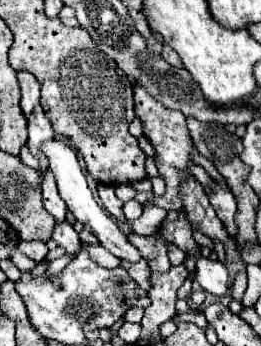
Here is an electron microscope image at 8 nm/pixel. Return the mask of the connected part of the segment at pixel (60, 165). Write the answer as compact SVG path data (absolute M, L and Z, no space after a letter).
M55 137L55 139L45 141L43 145L39 145L39 151L49 159L49 169L53 171L53 175L55 175L55 179L57 179L59 193L61 193L63 201L67 203L67 207L73 211L75 219L81 221L81 223L85 225L85 229L87 229L89 233L93 233L93 235L99 239L99 243L101 243L109 253L113 253L115 257L119 257L121 261L131 261L131 263L139 261L141 255L139 255L137 247L129 243L127 235L121 233L121 229L117 227L115 219L111 219L111 217L107 215L107 211L105 211L103 207L99 207L97 201L93 199L93 193L91 193L91 189L89 189L89 185L87 185L87 179L85 179L85 175L83 175L83 171L81 171L79 161L77 161L75 149L73 149L67 141Z

